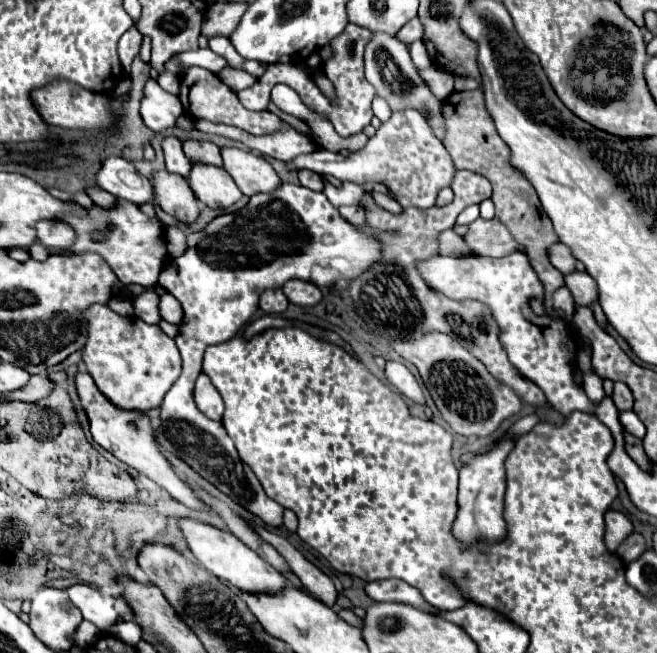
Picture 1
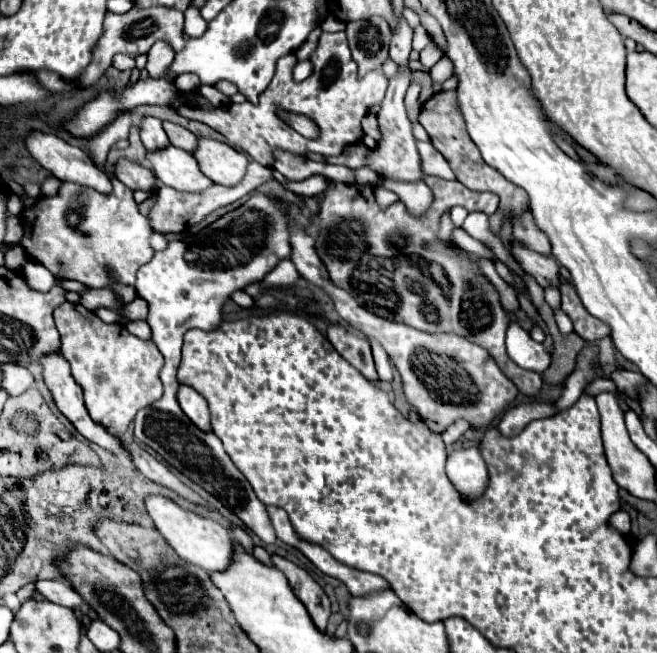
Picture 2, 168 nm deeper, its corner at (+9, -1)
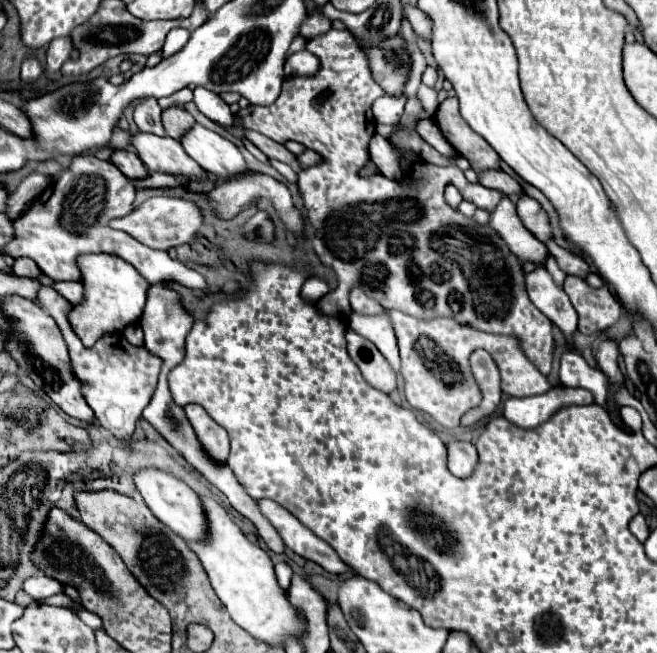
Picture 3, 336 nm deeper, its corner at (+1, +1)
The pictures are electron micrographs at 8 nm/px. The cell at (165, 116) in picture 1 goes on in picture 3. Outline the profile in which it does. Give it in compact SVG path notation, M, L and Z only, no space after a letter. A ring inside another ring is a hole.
M94 155L72 157L70 167L58 177L58 181L46 187L34 205L14 221L14 239L2 249L2 253L14 259L30 257L42 273L54 281L82 281L82 273L76 263L80 255L112 253L134 265L148 283L168 279L208 295L210 287L200 273L174 263L166 251L146 247L128 233L116 231L108 225L112 219L134 211L136 191L136 185L112 161L102 161Z

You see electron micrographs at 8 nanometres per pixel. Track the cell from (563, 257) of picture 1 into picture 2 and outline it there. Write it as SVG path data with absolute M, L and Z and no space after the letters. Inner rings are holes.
M526 209L524 213L520 213L518 217L514 217L512 221L514 225L514 237L524 243L528 249L542 253L542 255L550 255L552 247L548 237L538 229L538 225L534 225L534 217L530 213L530 209Z

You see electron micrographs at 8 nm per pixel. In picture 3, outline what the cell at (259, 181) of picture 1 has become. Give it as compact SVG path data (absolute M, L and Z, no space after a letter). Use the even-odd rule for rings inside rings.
M196 123L182 139L184 151L208 173L216 177L228 177L246 171L246 159L242 157L240 149L218 133Z

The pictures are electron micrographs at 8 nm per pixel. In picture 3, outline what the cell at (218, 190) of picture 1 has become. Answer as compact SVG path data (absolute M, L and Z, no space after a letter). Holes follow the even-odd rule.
M138 133L132 137L132 145L150 171L186 175L198 179L206 177L206 171L184 151L182 143L174 141L172 137Z

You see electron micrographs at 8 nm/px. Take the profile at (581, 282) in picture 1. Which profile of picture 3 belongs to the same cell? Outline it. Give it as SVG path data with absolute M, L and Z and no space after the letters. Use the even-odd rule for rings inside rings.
M504 197L502 203L490 213L490 227L506 241L508 249L520 259L530 261L536 267L544 267L548 259L548 247L538 241L518 219L514 203Z

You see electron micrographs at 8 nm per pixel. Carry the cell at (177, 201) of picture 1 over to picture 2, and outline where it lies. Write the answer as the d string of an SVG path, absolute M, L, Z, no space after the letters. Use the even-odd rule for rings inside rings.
M118 159L116 167L114 167L114 175L134 191L138 191L138 189L148 191L156 185L156 177L150 173L150 169L144 165L138 165L136 161L130 161L130 159Z

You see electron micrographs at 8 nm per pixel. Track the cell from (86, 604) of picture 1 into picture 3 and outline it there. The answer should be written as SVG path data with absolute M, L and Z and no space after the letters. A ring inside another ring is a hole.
M36 575L36 577L26 579L24 591L26 591L32 599L46 599L46 597L64 593L64 585L62 585L58 579L54 579L54 577Z

